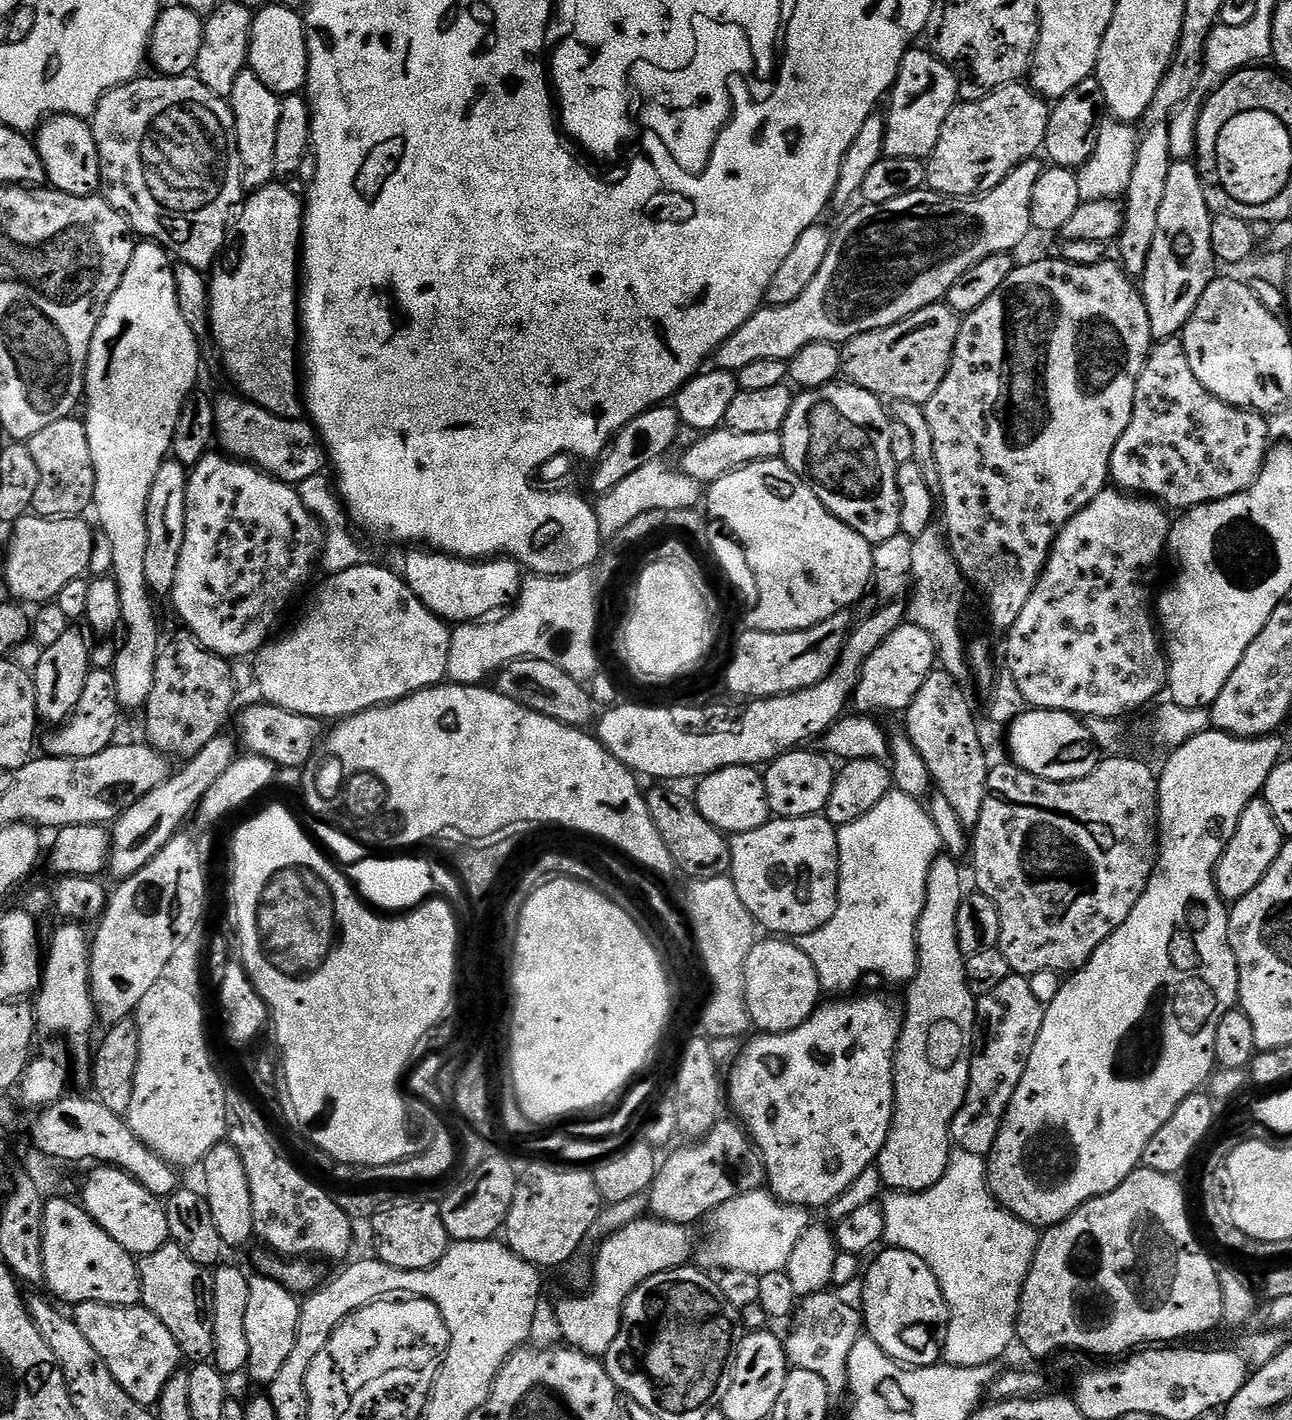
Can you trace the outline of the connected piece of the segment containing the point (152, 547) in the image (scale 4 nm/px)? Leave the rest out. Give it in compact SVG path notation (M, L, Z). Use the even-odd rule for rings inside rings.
M166 459L154 478L154 486L150 486L150 498L146 506L146 586L153 597L171 597L174 586L174 574L178 574L178 558L182 558L182 546L186 543L186 490L190 472L183 464L174 459Z

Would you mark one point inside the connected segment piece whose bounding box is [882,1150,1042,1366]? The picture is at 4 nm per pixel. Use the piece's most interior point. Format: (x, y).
(980, 1254)

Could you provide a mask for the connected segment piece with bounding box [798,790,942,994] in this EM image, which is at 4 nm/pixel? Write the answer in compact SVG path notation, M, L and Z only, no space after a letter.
M890 791L874 810L862 814L849 824L839 825L838 854L840 855L840 885L838 906L834 918L826 926L815 928L810 934L799 937L800 949L814 962L814 970L825 993L848 994L863 976L873 972L888 980L907 982L916 973L916 923L926 902L926 882L930 866L941 855L938 826L934 826L927 807L921 801L898 791Z

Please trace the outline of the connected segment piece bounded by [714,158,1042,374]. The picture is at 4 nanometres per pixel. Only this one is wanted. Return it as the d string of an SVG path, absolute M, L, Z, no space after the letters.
M1033 158L1022 162L994 190L975 198L964 199L954 196L942 196L939 192L921 190L906 194L902 198L894 198L894 202L860 206L860 209L853 216L845 218L844 225L840 229L835 229L832 245L830 246L830 254L826 254L826 262L822 262L822 270L818 270L817 276L814 277L814 282L810 282L810 286L806 286L806 290L802 290L802 295L794 302L790 302L781 308L760 307L745 324L738 330L734 330L734 334L730 334L730 338L726 338L726 342L722 342L720 348L716 349L714 360L717 361L715 363L728 372L739 374L746 366L750 366L750 362L758 362L766 358L787 362L798 354L798 350L810 346L815 340L824 340L828 344L843 346L849 340L853 340L858 334L866 334L879 328L894 326L899 320L904 320L910 314L914 314L926 306L941 303L947 297L950 286L954 286L954 282L958 282L958 278L962 278L962 274L966 274L966 270L978 266L978 262L982 262L982 258L990 258L994 254L1002 254L1003 252L1015 253L1015 248L1027 238L1028 232L1031 233L1033 231L1032 219L1030 218L1030 198L1034 198L1034 182L1038 182L1042 171L1042 164L1039 164L1038 161L1039 159Z

